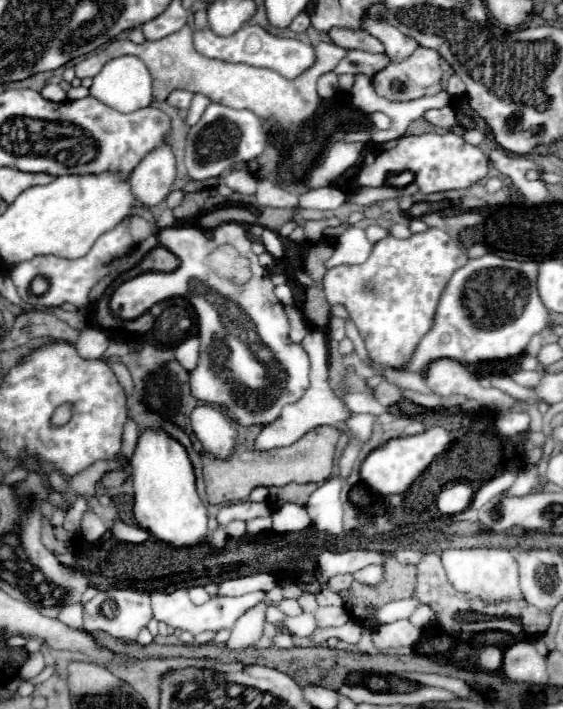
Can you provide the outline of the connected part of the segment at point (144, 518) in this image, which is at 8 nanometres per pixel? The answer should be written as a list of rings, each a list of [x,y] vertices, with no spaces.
[[[152,427],[140,433],[138,445],[130,457],[134,483],[134,517],[160,541],[176,547],[188,547],[208,537],[208,513],[196,493],[196,473],[186,447],[164,429]]]

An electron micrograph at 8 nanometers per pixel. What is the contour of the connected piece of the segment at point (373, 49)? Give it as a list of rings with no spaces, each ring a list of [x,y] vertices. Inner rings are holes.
[[[332,29],[328,35],[342,49],[360,49],[360,51],[368,51],[368,53],[384,53],[384,45],[366,31]]]

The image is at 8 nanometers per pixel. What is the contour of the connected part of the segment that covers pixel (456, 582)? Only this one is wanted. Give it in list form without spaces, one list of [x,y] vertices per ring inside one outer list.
[[[446,549],[442,551],[442,565],[454,589],[482,597],[486,601],[500,601],[502,597],[522,597],[518,585],[518,567],[508,549]]]

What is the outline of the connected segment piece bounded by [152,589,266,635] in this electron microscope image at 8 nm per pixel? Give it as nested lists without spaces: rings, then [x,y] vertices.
[[[176,589],[172,593],[152,593],[152,609],[154,609],[154,617],[158,619],[158,609],[168,609],[168,617],[164,617],[164,621],[174,627],[174,629],[182,629],[182,631],[190,631],[192,635],[196,633],[204,633],[204,631],[220,631],[220,629],[232,629],[236,619],[250,607],[254,607],[258,601],[266,599],[264,591],[254,591],[254,593],[246,593],[240,597],[214,597],[204,605],[194,605],[188,599],[186,589]]]

